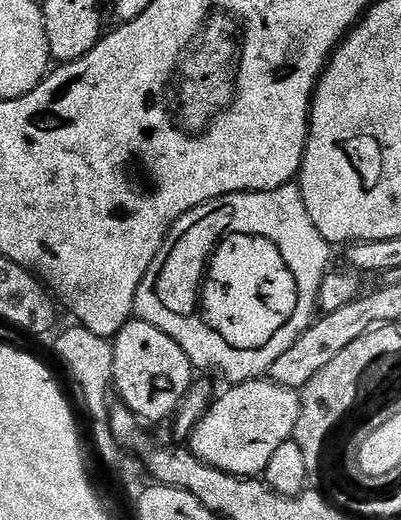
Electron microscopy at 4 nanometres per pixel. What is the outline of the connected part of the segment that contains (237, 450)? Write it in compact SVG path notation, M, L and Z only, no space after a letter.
M269 378L244 380L230 386L219 400L217 397L211 403L202 415L202 421L190 433L188 447L196 458L200 458L200 462L227 472L229 476L258 478L265 473L268 462L272 462L272 454L276 454L276 450L280 450L280 446L293 437L294 427L301 416L302 397L295 389L275 384Z

